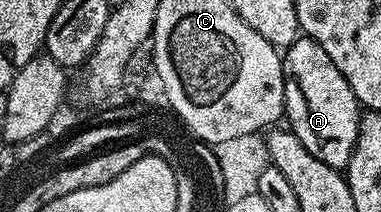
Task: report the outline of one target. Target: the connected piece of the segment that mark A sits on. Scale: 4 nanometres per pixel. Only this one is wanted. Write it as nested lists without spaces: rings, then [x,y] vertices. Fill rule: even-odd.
[[[303,35],[283,50],[282,60],[284,117],[292,133],[302,139],[302,147],[306,147],[314,159],[322,159],[322,163],[335,169],[347,170],[362,116],[362,106],[350,83],[346,83],[342,71],[334,67],[334,59],[330,59],[316,41]]]

